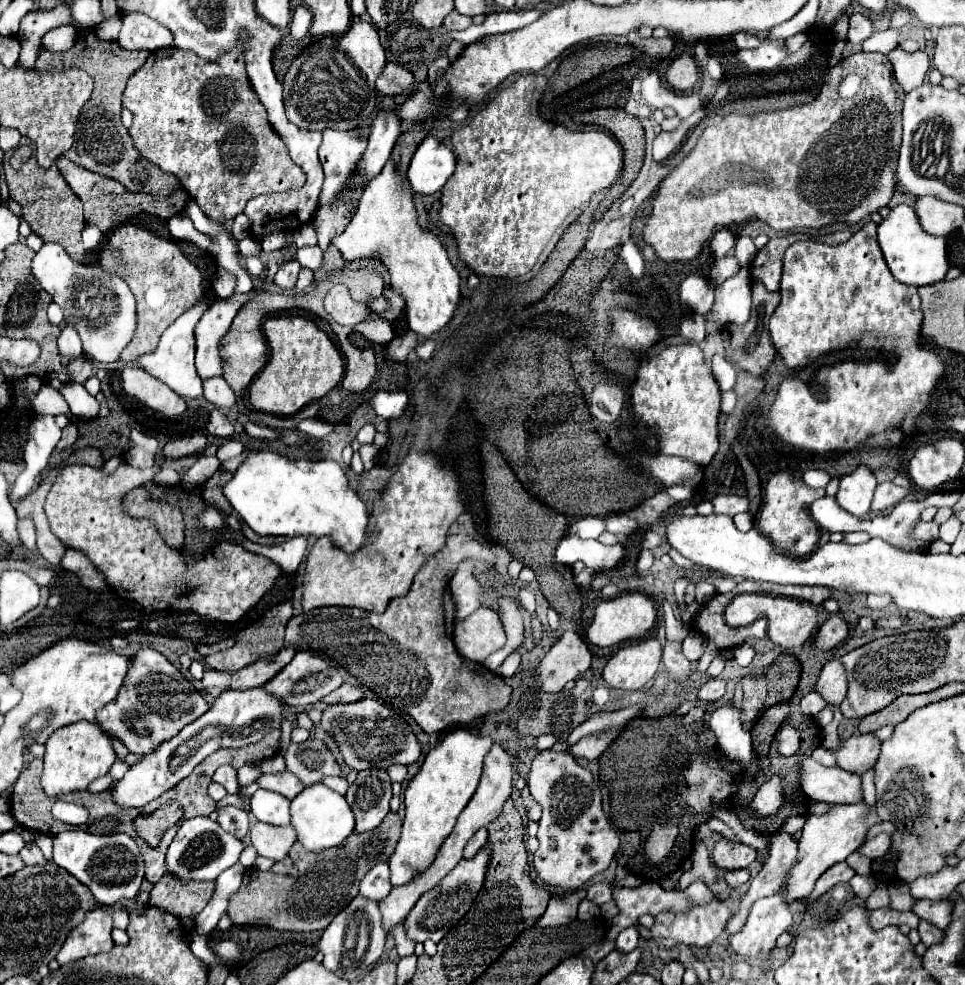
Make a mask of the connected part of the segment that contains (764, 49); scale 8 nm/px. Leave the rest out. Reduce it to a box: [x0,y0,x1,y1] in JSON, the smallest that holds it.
[737,40,787,72]

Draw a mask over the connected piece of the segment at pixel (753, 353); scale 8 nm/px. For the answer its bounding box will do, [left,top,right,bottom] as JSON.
[721,280,779,378]

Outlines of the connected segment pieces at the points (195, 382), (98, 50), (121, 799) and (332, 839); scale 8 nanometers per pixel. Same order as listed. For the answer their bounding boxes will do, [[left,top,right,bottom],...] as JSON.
[[133,294,213,398],[35,30,183,198],[111,688,283,808],[291,784,355,852]]

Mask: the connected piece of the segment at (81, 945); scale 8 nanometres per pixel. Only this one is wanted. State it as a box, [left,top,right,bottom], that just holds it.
[57,910,113,964]

